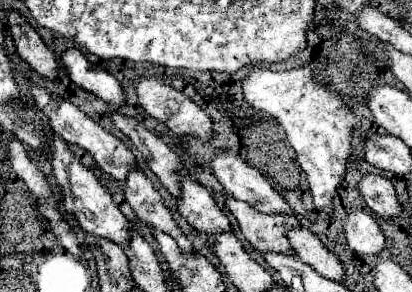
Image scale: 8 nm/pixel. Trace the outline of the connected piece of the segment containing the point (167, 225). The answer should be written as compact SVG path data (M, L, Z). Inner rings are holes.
M135 170L129 172L125 186L125 200L145 224L169 234L177 242L183 254L197 254L189 238L183 236L183 230L173 220L171 210L163 204L159 190L143 172L135 172Z

